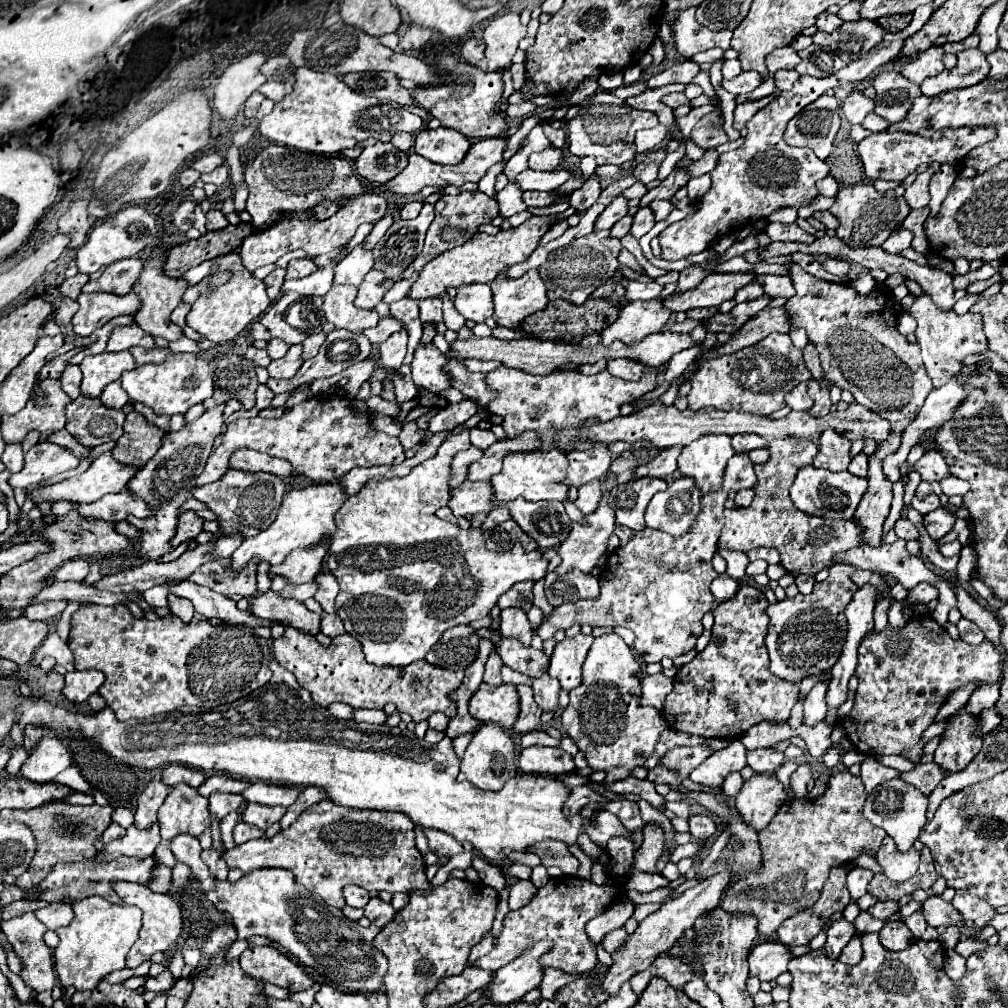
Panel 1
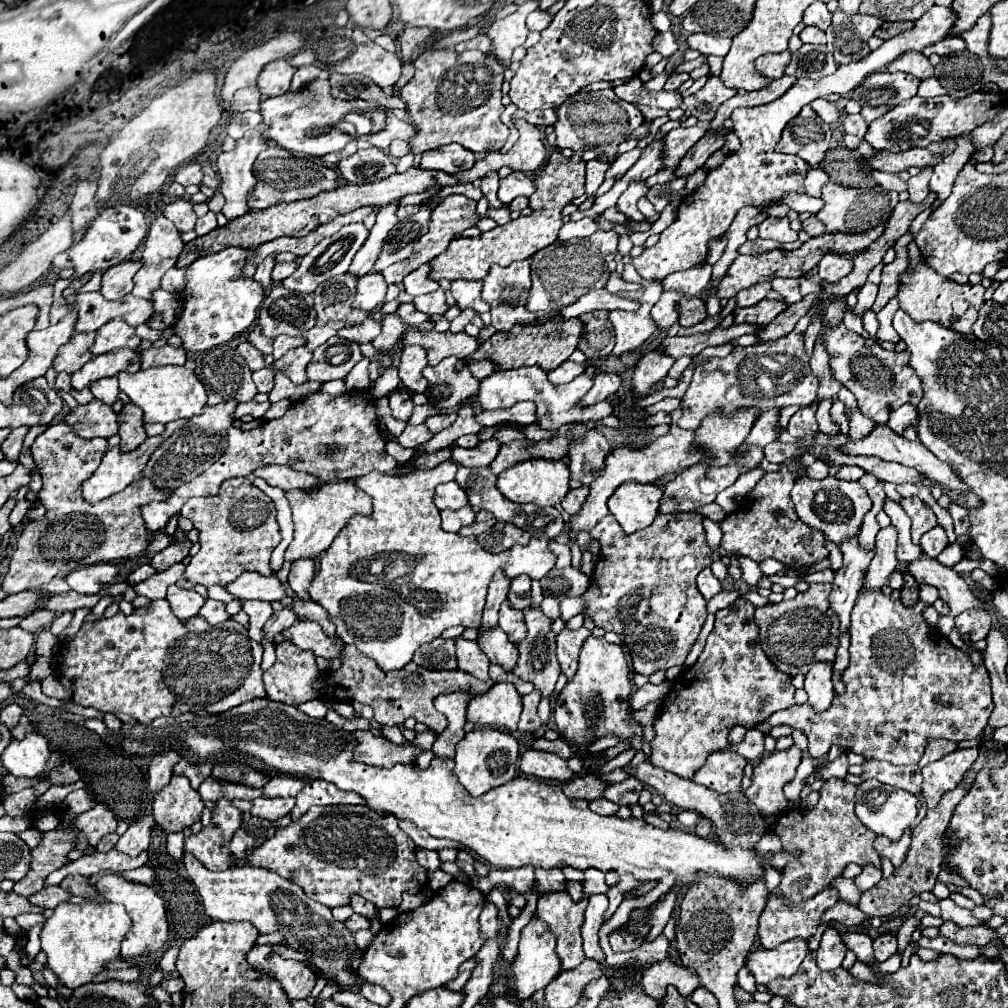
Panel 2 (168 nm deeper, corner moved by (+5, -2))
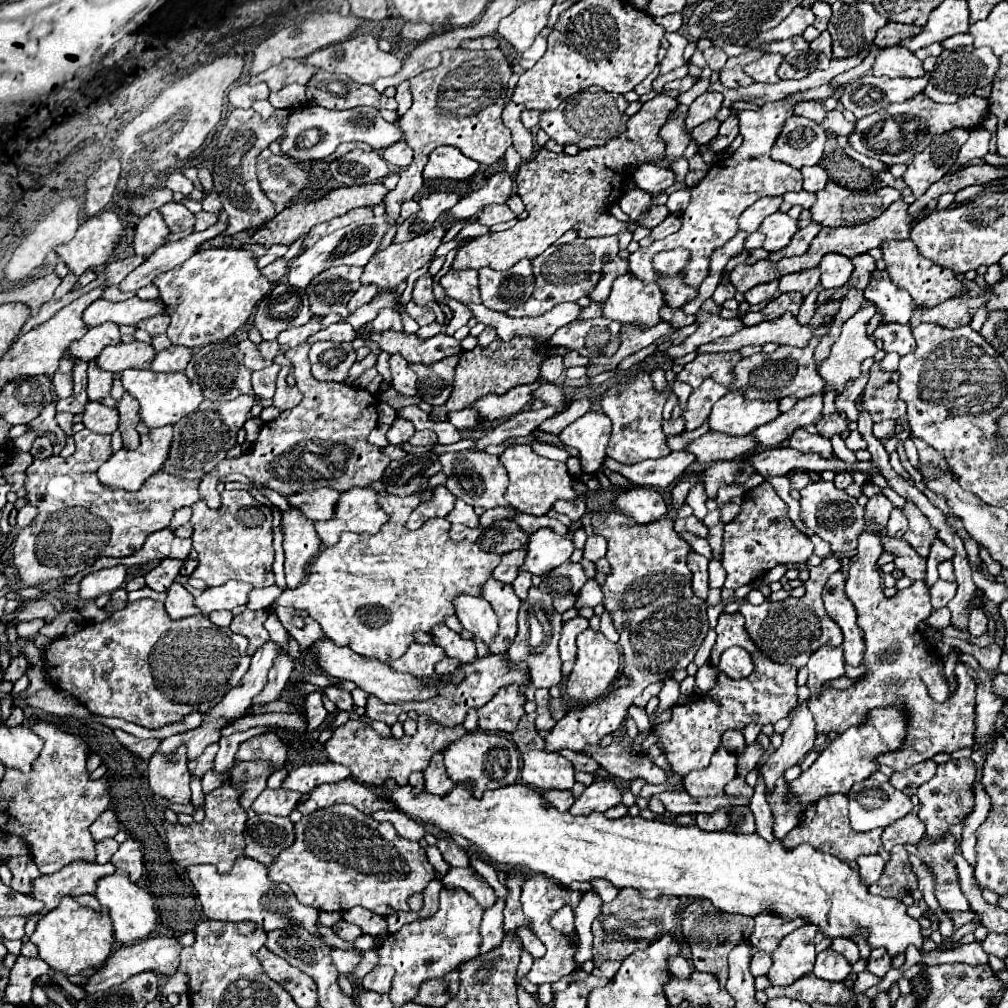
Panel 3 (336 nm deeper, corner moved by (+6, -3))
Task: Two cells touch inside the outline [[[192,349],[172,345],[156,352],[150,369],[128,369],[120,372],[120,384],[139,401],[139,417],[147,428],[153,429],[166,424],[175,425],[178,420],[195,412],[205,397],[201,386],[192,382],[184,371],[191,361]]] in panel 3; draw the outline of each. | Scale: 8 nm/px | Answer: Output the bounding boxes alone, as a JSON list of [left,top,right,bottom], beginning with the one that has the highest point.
[[150,345,192,372],[120,369,205,428]]

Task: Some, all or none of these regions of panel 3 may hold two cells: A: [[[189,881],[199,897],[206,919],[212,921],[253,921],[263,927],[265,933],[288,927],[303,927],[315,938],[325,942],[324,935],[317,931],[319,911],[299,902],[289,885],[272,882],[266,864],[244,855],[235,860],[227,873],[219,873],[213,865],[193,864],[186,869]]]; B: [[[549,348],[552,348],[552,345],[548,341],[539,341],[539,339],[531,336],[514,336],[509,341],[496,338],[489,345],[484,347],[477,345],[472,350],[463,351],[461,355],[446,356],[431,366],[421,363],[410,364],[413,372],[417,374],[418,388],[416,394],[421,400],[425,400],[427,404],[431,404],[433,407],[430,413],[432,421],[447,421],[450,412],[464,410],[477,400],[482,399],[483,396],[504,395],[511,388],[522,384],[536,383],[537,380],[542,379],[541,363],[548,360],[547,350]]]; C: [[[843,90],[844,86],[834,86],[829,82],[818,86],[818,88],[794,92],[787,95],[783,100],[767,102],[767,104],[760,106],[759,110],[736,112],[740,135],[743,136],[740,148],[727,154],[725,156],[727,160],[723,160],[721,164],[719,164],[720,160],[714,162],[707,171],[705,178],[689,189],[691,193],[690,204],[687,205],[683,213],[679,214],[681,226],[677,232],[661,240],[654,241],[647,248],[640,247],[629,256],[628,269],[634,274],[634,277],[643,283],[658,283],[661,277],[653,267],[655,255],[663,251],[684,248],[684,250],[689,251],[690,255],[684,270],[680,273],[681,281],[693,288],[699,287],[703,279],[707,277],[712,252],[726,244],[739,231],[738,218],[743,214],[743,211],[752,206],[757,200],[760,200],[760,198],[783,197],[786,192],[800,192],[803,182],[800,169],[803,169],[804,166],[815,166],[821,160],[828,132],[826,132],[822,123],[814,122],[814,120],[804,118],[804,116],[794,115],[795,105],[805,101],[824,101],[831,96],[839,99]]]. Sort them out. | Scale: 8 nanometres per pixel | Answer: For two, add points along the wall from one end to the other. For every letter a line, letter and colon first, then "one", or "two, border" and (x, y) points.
A: one
B: two, border (460, 355), (454, 368), (450, 395), (444, 403), (433, 407)
C: two, border (793, 115), (780, 129), (769, 154), (773, 159), (788, 163), (799, 169)

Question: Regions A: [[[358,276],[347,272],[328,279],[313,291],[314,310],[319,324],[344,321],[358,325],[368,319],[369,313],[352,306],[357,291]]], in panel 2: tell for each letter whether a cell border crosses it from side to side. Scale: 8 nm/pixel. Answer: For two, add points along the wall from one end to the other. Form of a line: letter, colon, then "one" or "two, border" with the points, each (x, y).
A: one

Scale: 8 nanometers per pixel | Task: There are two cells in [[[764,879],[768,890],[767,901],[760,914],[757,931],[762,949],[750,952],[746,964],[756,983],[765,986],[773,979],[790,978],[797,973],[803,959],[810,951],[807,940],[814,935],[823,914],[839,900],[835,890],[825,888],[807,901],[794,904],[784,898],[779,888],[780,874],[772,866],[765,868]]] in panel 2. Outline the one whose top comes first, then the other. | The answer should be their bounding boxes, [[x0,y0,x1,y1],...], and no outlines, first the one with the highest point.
[[757,866,837,949],[747,939,810,985]]

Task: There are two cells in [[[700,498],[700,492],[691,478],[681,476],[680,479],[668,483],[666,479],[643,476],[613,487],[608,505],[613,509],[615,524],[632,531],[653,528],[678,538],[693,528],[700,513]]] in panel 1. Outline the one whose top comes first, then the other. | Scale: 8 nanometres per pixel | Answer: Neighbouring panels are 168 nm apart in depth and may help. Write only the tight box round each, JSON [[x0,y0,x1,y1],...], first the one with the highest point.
[[608,476,668,531],[644,477,700,538]]

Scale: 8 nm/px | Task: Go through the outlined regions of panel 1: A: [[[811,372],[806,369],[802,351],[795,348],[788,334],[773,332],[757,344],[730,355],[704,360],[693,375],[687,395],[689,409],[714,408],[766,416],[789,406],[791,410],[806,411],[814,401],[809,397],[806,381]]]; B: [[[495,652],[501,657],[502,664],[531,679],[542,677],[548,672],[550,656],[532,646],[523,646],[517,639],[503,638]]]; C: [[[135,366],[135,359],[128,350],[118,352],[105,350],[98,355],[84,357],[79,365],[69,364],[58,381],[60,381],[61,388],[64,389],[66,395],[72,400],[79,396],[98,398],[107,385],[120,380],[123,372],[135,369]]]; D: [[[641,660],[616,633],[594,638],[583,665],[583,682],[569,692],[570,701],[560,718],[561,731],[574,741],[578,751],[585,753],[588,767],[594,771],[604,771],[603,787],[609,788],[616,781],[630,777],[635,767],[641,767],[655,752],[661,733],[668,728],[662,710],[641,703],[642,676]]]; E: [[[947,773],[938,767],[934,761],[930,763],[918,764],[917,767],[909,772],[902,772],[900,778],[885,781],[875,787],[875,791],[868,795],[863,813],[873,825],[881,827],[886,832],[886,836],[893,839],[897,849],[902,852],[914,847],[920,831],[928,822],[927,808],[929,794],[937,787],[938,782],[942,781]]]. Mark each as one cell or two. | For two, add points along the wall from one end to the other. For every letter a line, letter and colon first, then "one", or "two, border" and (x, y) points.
A: two, border (805, 382), (800, 381), (795, 384), (783, 396), (786, 405)
B: one
C: two, border (79, 365), (81, 372), (80, 395)
D: one
E: two, border (899, 778), (913, 784), (927, 795)

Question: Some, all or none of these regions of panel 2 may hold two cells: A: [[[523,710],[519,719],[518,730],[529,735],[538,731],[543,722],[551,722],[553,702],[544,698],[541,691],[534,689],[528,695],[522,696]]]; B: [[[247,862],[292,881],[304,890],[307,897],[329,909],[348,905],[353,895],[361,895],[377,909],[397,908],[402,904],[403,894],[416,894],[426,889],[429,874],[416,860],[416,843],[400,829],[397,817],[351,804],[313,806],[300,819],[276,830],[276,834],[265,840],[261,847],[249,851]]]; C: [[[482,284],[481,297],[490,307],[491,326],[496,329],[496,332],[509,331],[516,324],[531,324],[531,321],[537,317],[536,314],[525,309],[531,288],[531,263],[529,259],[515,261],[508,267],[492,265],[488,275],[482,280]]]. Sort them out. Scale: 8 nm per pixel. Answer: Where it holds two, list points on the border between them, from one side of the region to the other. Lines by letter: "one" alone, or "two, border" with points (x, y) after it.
A: two, border (542, 696), (537, 703), (537, 714), (543, 721)
B: one
C: one

